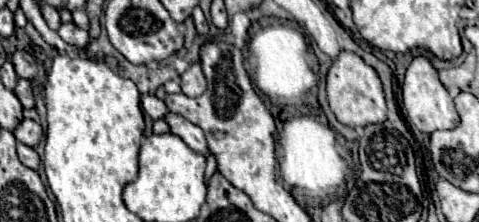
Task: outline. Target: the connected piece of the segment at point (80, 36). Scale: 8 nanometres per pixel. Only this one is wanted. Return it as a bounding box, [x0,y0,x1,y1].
[58,22,88,48]

